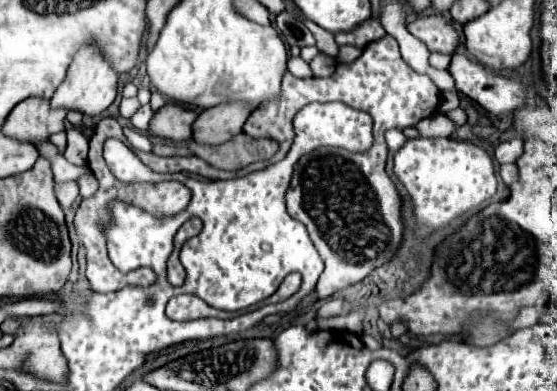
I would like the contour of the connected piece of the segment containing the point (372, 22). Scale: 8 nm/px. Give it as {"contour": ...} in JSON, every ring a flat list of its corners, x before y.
{"contour":[[368,19,366,23,360,23,356,29,348,31,348,33,336,33,336,43,338,45,354,45,354,47,366,47,366,43,372,43,380,37,384,37,386,31,382,31,382,25,378,23,378,19]]}

